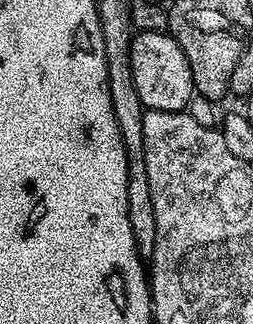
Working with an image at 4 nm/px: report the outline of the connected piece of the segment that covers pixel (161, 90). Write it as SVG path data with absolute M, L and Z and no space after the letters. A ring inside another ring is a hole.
M166 31L137 32L130 41L130 64L143 108L152 111L186 111L189 108L190 98L196 95L192 69L173 35Z

